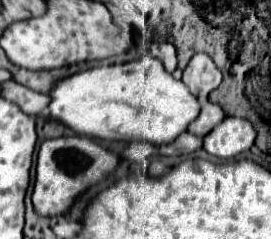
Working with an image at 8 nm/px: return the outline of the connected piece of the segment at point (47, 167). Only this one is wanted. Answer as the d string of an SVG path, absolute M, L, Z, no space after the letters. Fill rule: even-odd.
M76 135L76 137L46 139L38 151L36 181L34 181L34 193L32 193L34 209L46 217L64 215L72 205L72 201L82 191L86 191L90 185L104 179L116 165L118 165L118 157L88 137ZM72 153L74 153L74 159L72 159Z

